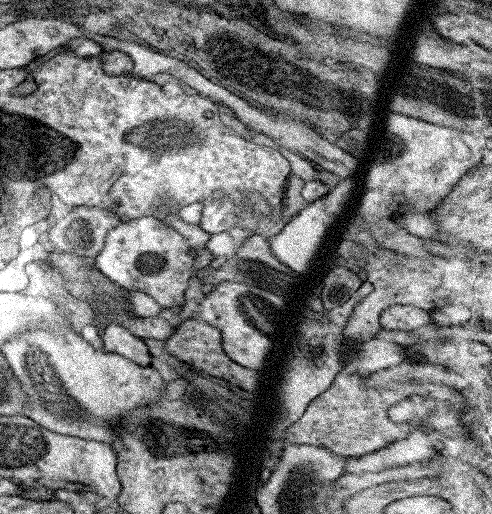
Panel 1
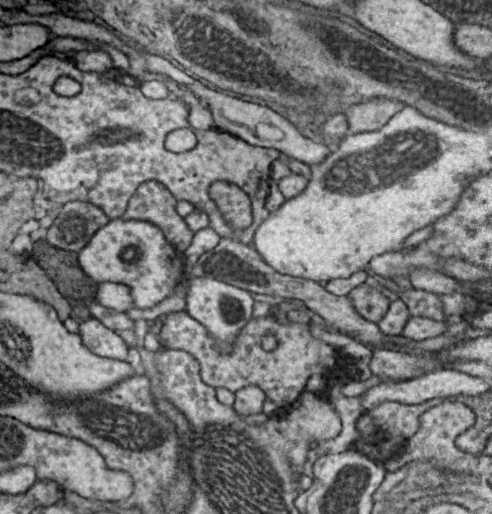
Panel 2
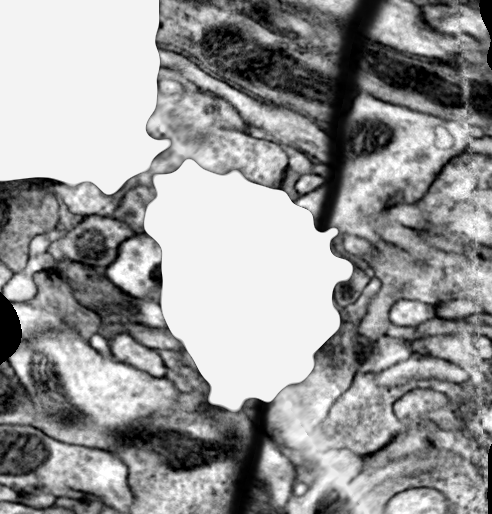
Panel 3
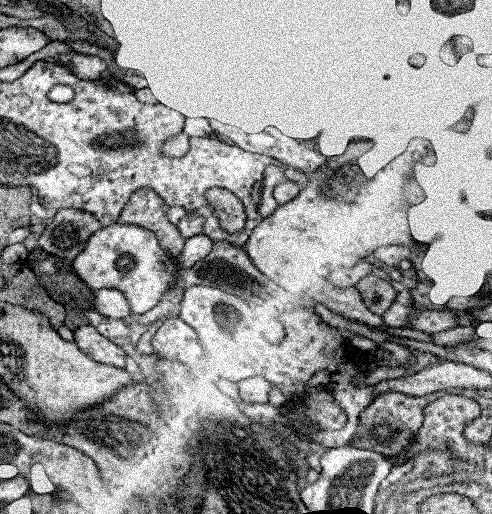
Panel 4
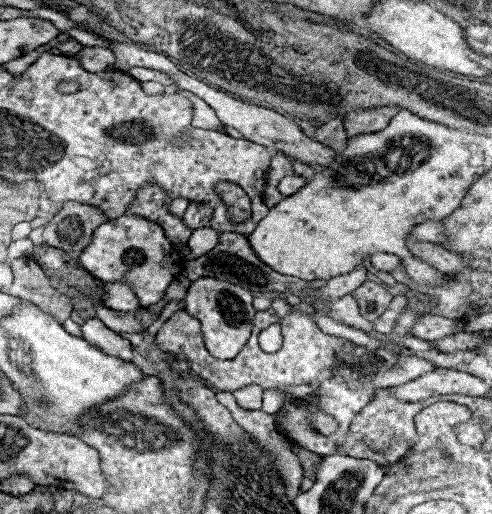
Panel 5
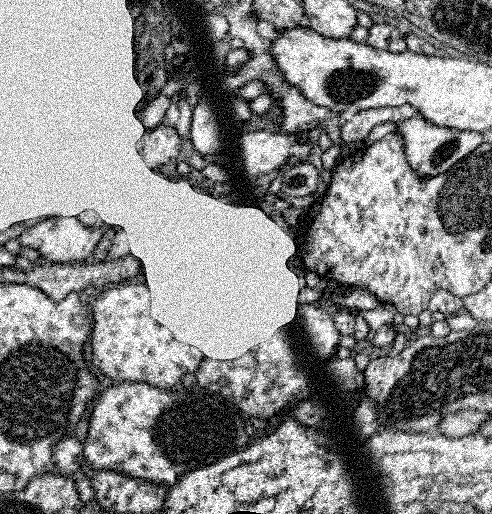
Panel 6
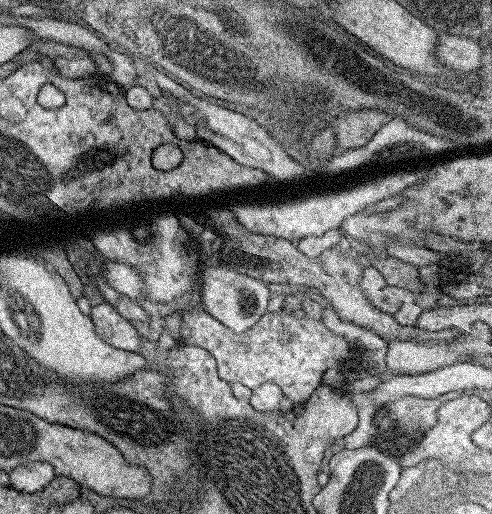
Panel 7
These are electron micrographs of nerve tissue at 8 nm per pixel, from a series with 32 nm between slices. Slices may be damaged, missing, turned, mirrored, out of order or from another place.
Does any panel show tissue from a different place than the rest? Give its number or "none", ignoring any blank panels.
6

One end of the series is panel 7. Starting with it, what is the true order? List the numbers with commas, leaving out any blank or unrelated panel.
7, 2, 4, 5, 3, 1

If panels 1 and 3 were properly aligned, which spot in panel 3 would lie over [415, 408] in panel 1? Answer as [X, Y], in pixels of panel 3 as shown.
[416, 401]

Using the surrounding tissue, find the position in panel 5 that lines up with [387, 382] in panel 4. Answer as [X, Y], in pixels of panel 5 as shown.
[381, 389]

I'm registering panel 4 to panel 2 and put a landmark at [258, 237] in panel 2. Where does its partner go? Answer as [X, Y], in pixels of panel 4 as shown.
[252, 244]

